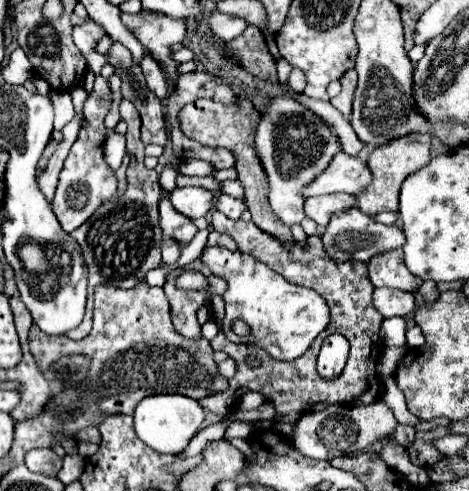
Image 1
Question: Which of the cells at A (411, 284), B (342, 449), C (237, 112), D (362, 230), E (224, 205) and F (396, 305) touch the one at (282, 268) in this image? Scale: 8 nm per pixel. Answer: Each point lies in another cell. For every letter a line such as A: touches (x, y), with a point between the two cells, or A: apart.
A: touches (369, 276)
B: touches (353, 405)
C: touches (270, 233)
D: touches (337, 260)
E: touches (225, 215)
F: touches (375, 306)

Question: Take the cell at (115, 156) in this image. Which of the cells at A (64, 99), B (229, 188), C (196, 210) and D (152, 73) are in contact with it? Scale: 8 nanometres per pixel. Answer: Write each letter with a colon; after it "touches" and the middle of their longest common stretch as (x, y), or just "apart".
A: apart
B: apart
C: apart
D: apart

